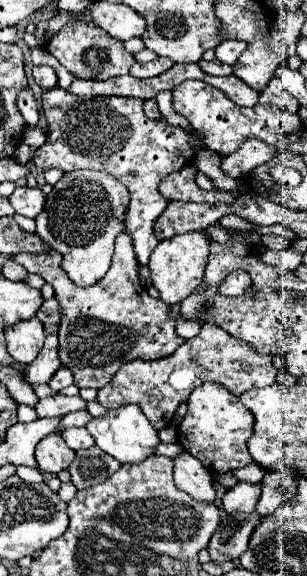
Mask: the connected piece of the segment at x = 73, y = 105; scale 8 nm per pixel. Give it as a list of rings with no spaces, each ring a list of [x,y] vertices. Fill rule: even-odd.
[[[51,88],[51,90],[43,92],[41,104],[43,104],[43,112],[47,118],[47,142],[35,152],[33,164],[39,170],[49,170],[49,168],[57,168],[63,172],[73,172],[79,168],[105,170],[105,172],[113,174],[121,184],[125,184],[127,190],[131,192],[131,202],[129,202],[127,214],[125,214],[125,230],[129,232],[129,236],[133,240],[133,248],[135,248],[139,266],[147,266],[153,248],[159,244],[157,236],[153,234],[153,224],[169,204],[169,200],[159,194],[157,184],[171,172],[181,170],[187,164],[195,162],[197,152],[201,148],[205,148],[205,140],[201,140],[201,134],[195,130],[189,132],[179,126],[171,126],[165,120],[147,118],[143,112],[143,100],[139,100],[139,98],[85,96],[85,100],[81,100],[79,96],[73,96],[63,88]],[[193,138],[197,140],[197,148],[191,146]]]

